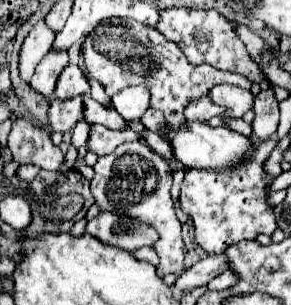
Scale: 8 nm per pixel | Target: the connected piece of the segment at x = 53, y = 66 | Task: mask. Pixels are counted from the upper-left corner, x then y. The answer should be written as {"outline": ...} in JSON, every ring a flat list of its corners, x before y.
{"outline":[[50,49,50,53,44,57,44,61,40,61,40,65,36,65,36,71,32,75,32,89,36,89,42,95,52,95,58,75,62,73,62,69,68,65,68,53,66,51,58,51,58,49]]}

